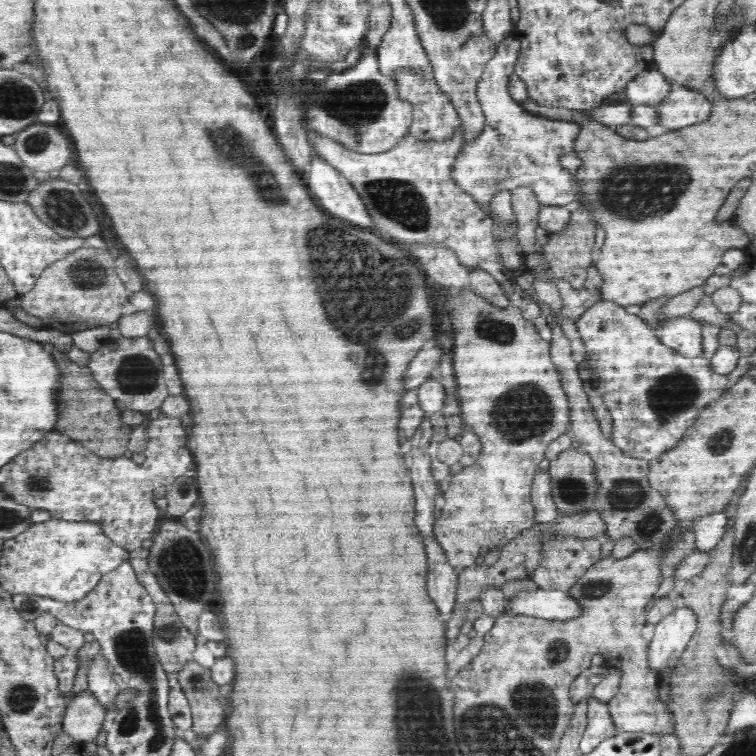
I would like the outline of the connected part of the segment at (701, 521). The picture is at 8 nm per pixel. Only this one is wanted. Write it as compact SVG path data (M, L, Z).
M725 511L696 517L692 526L695 536L695 550L698 552L711 551L728 531L728 521Z

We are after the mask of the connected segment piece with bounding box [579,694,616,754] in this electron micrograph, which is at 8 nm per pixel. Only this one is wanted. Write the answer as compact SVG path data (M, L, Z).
M588 695L587 699L587 727L582 735L579 747L582 754L592 752L596 746L607 738L616 734L608 702L596 700Z

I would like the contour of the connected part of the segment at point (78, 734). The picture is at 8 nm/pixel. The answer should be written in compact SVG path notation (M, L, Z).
M89 690L74 692L72 700L67 703L63 730L76 743L94 742L102 732L106 713L106 709Z

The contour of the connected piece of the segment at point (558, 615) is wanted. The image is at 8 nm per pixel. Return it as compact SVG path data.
M540 588L516 593L507 608L518 615L555 621L575 619L581 613L581 606L568 592Z

